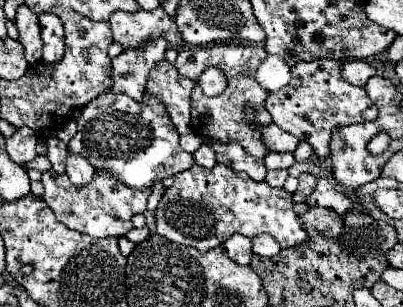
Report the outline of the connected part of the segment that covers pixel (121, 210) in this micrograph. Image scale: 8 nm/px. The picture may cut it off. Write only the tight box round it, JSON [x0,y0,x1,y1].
[41,169,151,237]

